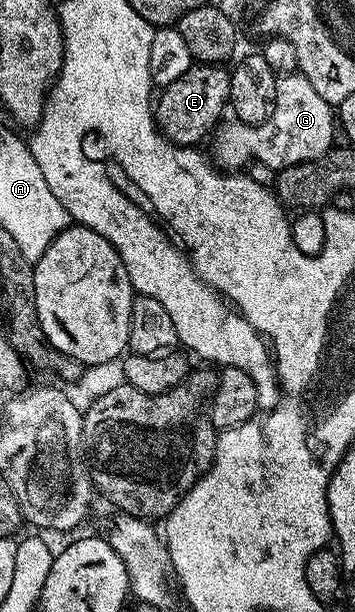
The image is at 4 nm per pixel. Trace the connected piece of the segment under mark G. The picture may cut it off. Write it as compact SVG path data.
M299 71L277 76L276 106L266 123L247 125L235 119L229 121L229 125L221 124L211 138L211 156L224 171L243 170L253 161L260 161L274 170L313 161L329 153L334 148L335 141L332 140L336 133L338 137L338 121L333 106L314 91L314 83Z

